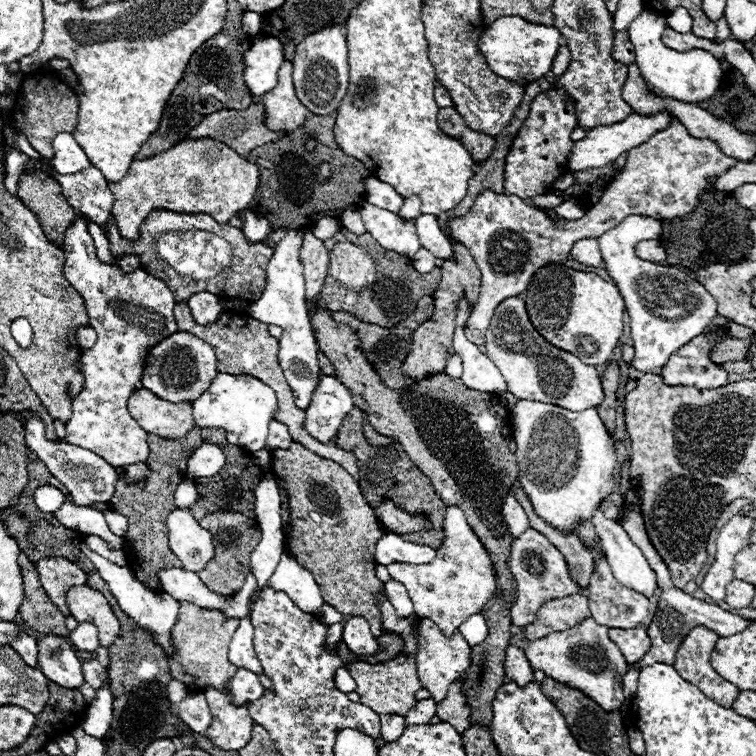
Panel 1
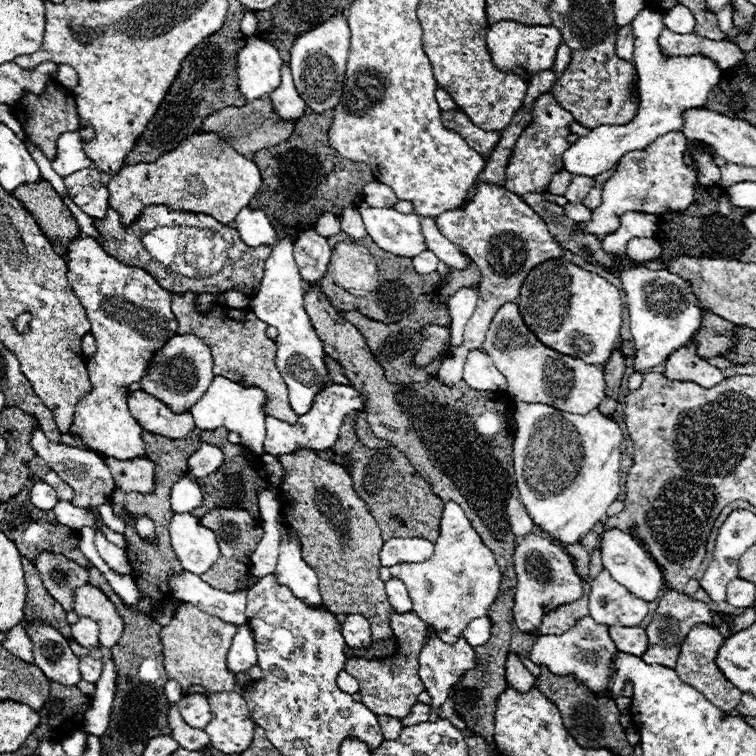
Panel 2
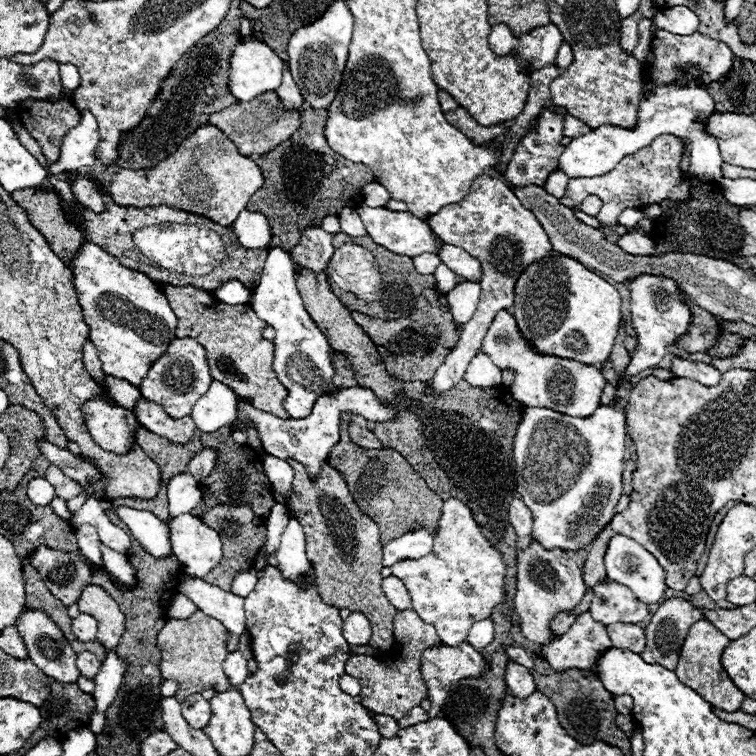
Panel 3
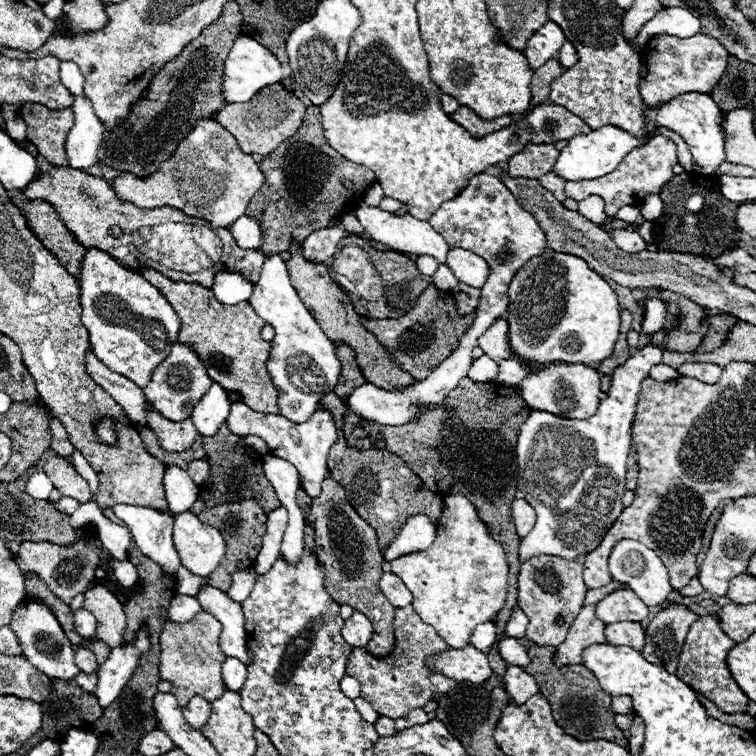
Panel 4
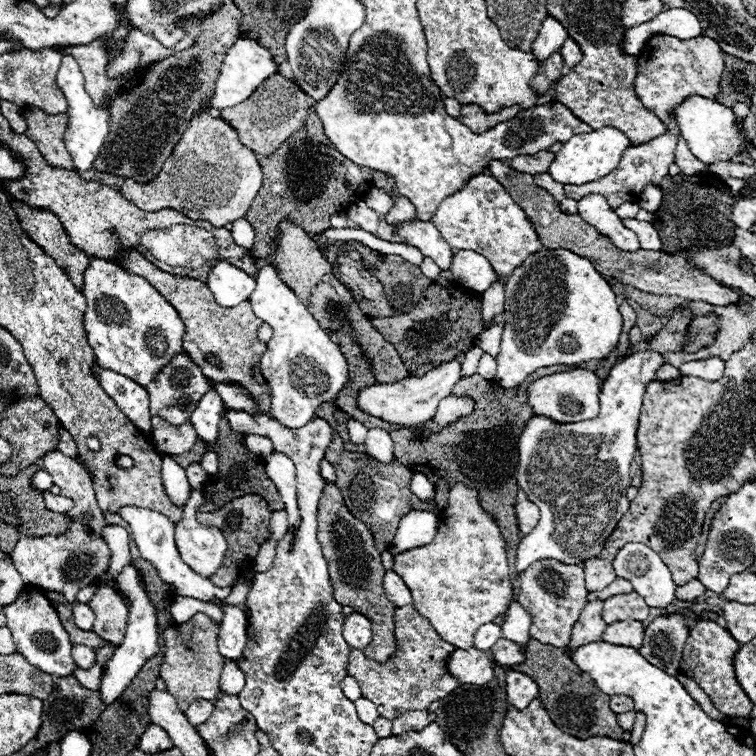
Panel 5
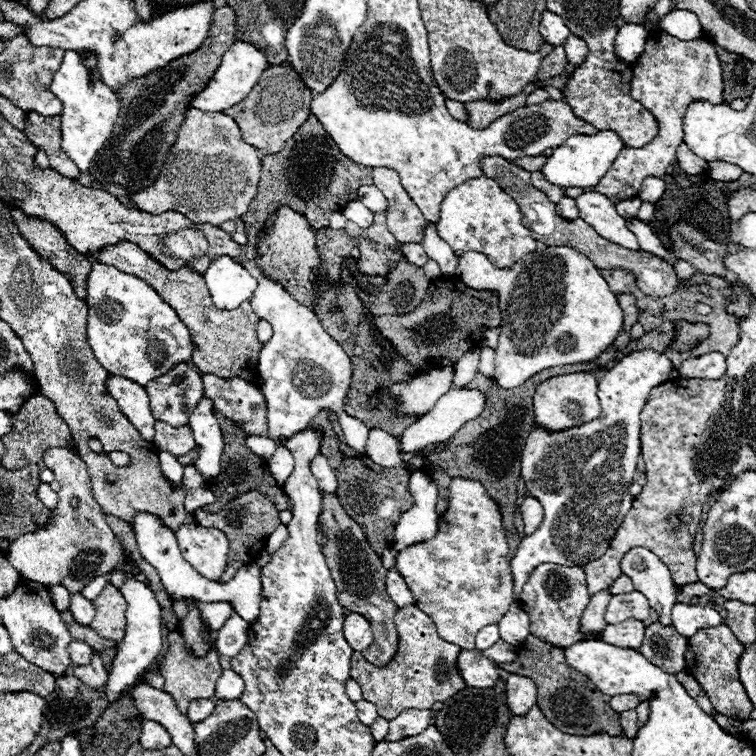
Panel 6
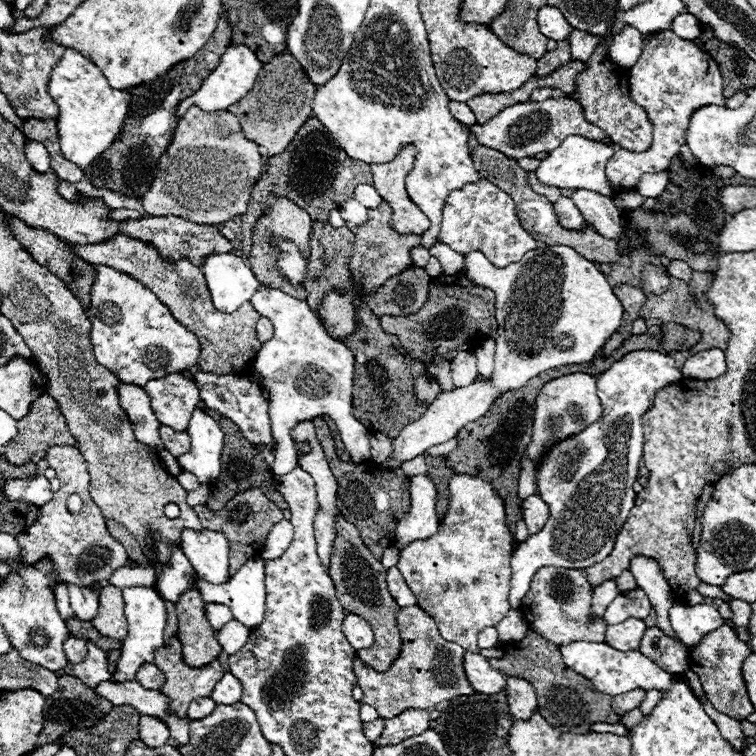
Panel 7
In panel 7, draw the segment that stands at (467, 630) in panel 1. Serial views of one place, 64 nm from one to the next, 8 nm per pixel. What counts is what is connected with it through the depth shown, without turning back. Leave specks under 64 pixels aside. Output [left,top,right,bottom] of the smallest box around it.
[478,628,498,648]

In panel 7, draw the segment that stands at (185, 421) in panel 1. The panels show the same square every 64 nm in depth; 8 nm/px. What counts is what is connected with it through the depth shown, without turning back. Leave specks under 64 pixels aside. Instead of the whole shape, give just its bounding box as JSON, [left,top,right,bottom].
[160,426,190,456]

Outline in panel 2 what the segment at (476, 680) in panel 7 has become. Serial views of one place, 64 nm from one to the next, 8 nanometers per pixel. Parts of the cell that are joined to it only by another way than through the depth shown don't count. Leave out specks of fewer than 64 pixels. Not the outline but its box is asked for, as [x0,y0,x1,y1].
[420,634,476,722]

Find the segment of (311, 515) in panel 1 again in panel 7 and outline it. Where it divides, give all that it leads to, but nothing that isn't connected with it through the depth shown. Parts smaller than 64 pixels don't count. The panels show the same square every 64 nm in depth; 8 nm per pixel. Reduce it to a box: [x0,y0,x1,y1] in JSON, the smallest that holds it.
[330,516,402,672]

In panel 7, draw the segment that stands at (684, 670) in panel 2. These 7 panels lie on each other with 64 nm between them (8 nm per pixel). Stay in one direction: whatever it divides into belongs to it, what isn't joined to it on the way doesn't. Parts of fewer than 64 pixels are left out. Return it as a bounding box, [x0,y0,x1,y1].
[690,626,754,720]

